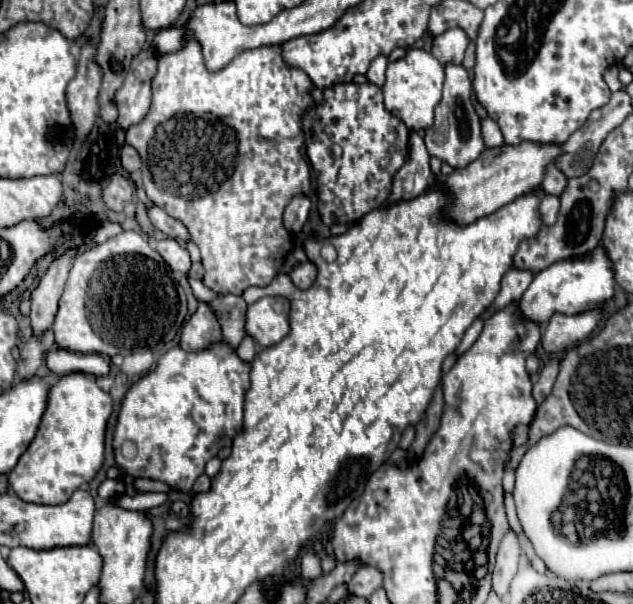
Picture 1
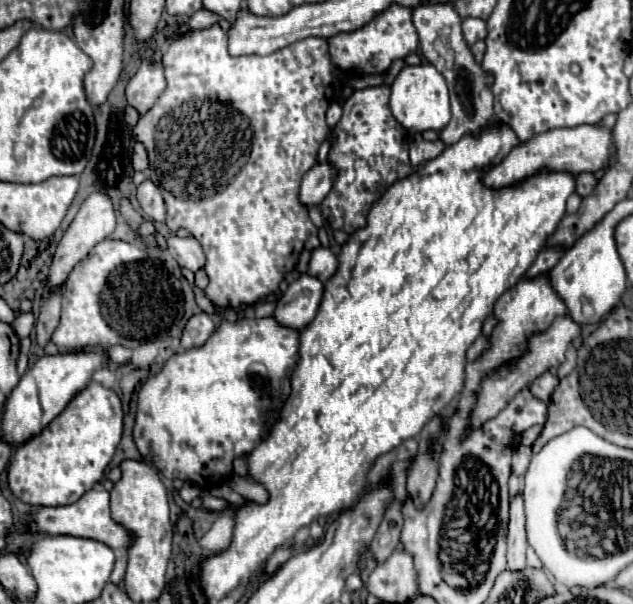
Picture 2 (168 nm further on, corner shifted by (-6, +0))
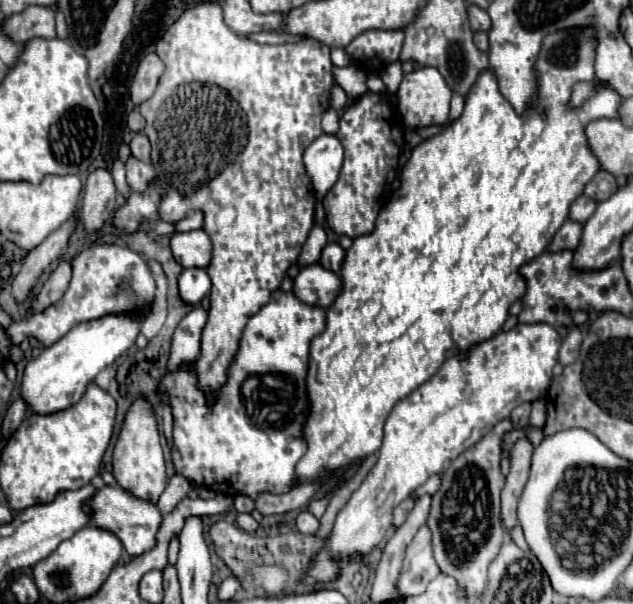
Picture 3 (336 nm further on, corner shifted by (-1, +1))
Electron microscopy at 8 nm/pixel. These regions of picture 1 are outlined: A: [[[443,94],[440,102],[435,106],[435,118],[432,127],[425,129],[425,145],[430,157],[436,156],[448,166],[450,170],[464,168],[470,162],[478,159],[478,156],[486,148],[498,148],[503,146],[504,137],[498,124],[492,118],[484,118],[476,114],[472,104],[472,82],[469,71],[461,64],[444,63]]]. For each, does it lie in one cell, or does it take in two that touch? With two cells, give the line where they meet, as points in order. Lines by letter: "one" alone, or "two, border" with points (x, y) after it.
A: two, border (481, 120), (480, 131), (486, 147)

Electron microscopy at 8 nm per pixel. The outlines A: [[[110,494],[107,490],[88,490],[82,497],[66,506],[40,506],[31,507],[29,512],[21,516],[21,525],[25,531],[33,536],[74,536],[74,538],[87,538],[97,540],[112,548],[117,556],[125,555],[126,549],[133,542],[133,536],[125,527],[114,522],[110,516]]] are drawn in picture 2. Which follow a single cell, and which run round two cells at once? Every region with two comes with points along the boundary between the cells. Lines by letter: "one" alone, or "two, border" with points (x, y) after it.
A: one

